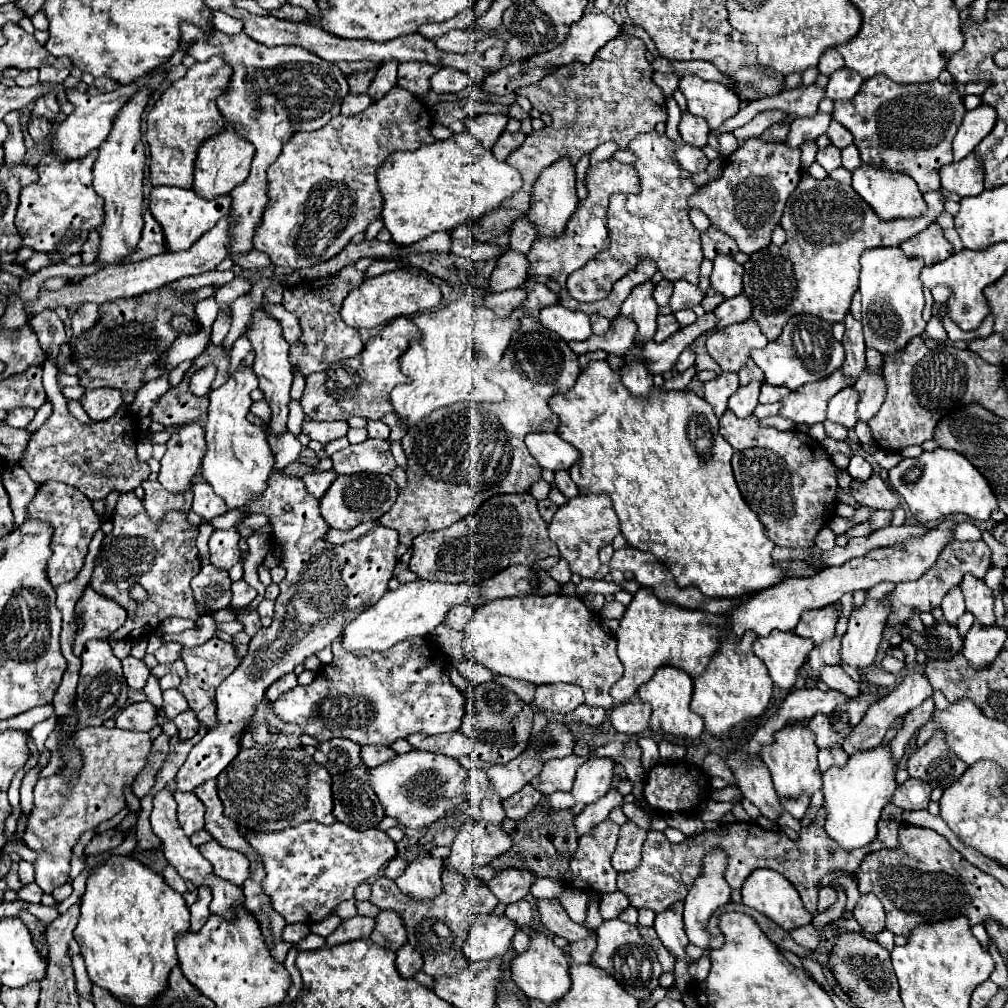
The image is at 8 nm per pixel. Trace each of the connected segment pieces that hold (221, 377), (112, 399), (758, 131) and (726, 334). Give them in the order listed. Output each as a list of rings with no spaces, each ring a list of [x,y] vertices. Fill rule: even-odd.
[[[209,344],[209,348],[207,348],[199,358],[193,360],[193,368],[189,370],[189,374],[197,372],[197,370],[201,370],[201,368],[205,368],[205,366],[215,366],[215,368],[217,368],[217,376],[215,376],[211,388],[219,388],[219,386],[223,386],[225,380],[229,378],[229,376],[227,376],[229,358],[223,354],[223,348],[213,348],[213,346]]]
[[[101,388],[101,390],[87,390],[81,396],[81,406],[89,414],[91,420],[107,420],[117,412],[117,408],[123,404],[121,392],[117,394],[113,388]]]
[[[765,110],[765,112],[759,112],[749,124],[733,130],[733,134],[735,134],[737,140],[749,140],[749,138],[755,138],[755,136],[761,136],[771,124],[781,122],[785,118],[787,118],[787,114],[783,114],[781,110]]]
[[[747,318],[745,322],[727,326],[725,330],[715,330],[707,338],[707,352],[711,358],[727,372],[739,372],[741,364],[749,360],[751,348],[767,346],[767,338],[757,326],[757,320]]]

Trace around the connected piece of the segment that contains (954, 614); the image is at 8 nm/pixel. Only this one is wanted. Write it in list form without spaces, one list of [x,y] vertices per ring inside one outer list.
[[[955,586],[949,594],[945,594],[945,600],[941,602],[941,610],[951,624],[957,624],[959,616],[965,612],[965,602],[959,586]]]

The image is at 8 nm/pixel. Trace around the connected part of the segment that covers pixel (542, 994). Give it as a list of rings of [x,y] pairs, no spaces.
[[[537,932],[531,936],[529,948],[511,960],[511,978],[529,998],[541,1000],[549,1006],[555,1004],[571,988],[571,978],[567,968],[569,968],[569,960],[563,954],[563,950],[553,944],[551,936]]]

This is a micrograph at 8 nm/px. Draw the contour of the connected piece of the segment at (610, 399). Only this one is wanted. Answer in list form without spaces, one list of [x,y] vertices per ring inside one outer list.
[[[593,362],[587,368],[581,370],[575,386],[565,392],[565,394],[555,394],[549,400],[549,408],[559,416],[559,428],[557,434],[567,440],[569,444],[573,444],[579,450],[579,460],[569,468],[571,480],[579,486],[581,494],[595,494],[595,492],[607,492],[613,500],[615,512],[619,516],[621,522],[621,534],[627,538],[629,546],[643,550],[643,552],[651,552],[653,556],[657,556],[675,576],[679,586],[697,586],[707,598],[741,598],[743,594],[751,594],[751,592],[761,592],[767,586],[777,584],[779,580],[783,580],[787,574],[779,568],[773,566],[773,558],[771,558],[771,550],[775,548],[775,544],[767,538],[763,524],[759,522],[757,514],[751,512],[751,508],[747,506],[747,502],[743,500],[735,478],[733,478],[733,470],[731,470],[731,456],[733,456],[733,446],[729,442],[723,440],[723,436],[719,434],[719,424],[717,424],[717,416],[711,408],[711,404],[707,404],[701,396],[697,396],[695,392],[667,392],[661,390],[657,386],[651,388],[649,398],[635,398],[631,396],[631,392],[623,386],[621,382],[621,374],[611,370],[607,362]]]

